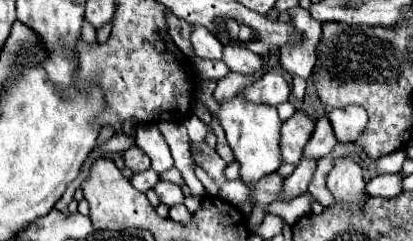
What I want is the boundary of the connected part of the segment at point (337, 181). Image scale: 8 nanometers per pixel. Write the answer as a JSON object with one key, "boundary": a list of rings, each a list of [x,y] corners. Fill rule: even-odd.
{"boundary":[[[340,157],[334,161],[334,169],[328,175],[328,189],[332,191],[338,203],[346,203],[356,209],[366,197],[362,179],[364,177],[360,165],[348,157]]]}

